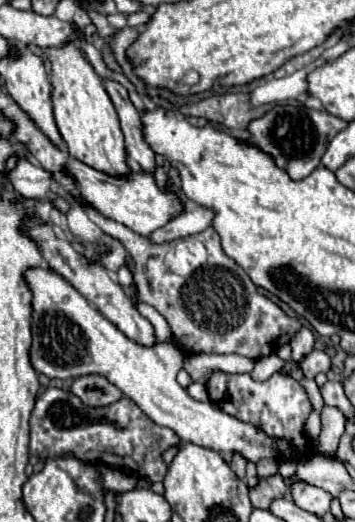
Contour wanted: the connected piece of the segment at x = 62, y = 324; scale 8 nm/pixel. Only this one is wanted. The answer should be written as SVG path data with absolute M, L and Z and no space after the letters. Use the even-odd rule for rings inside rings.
M28 269L26 281L34 293L34 313L32 313L32 335L34 343L30 349L32 365L38 373L50 379L74 379L80 375L96 373L112 381L126 397L130 397L156 425L170 427L178 433L182 441L192 441L196 445L232 453L242 453L248 461L258 463L260 459L276 459L280 455L290 455L290 445L284 439L272 439L262 433L252 423L244 423L210 401L194 401L184 387L178 385L176 373L182 369L184 355L180 349L170 345L166 319L150 305L138 299L138 289L132 283L130 295L138 303L140 315L144 315L156 329L158 343L154 347L142 347L128 341L116 325L102 317L90 303L60 275L52 269Z

